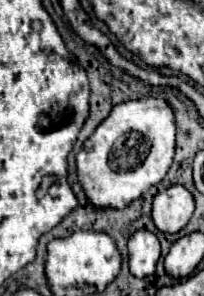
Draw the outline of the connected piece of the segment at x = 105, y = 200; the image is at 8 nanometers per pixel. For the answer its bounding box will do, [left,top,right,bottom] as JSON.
[76,98,176,210]

